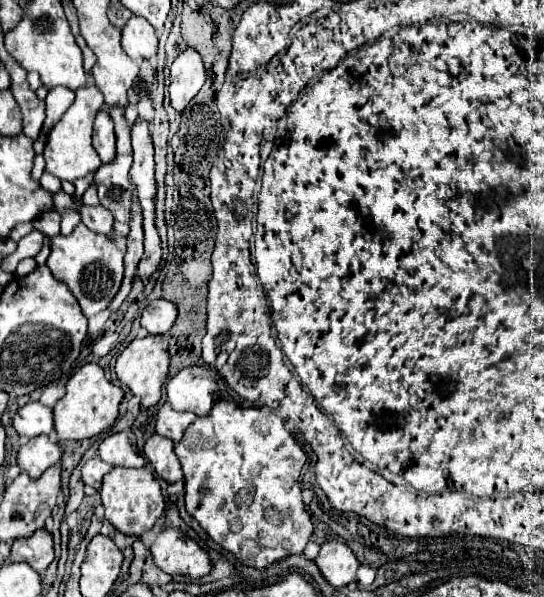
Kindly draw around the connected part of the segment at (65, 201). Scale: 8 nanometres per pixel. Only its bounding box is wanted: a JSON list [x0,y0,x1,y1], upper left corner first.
[53,191,77,213]

